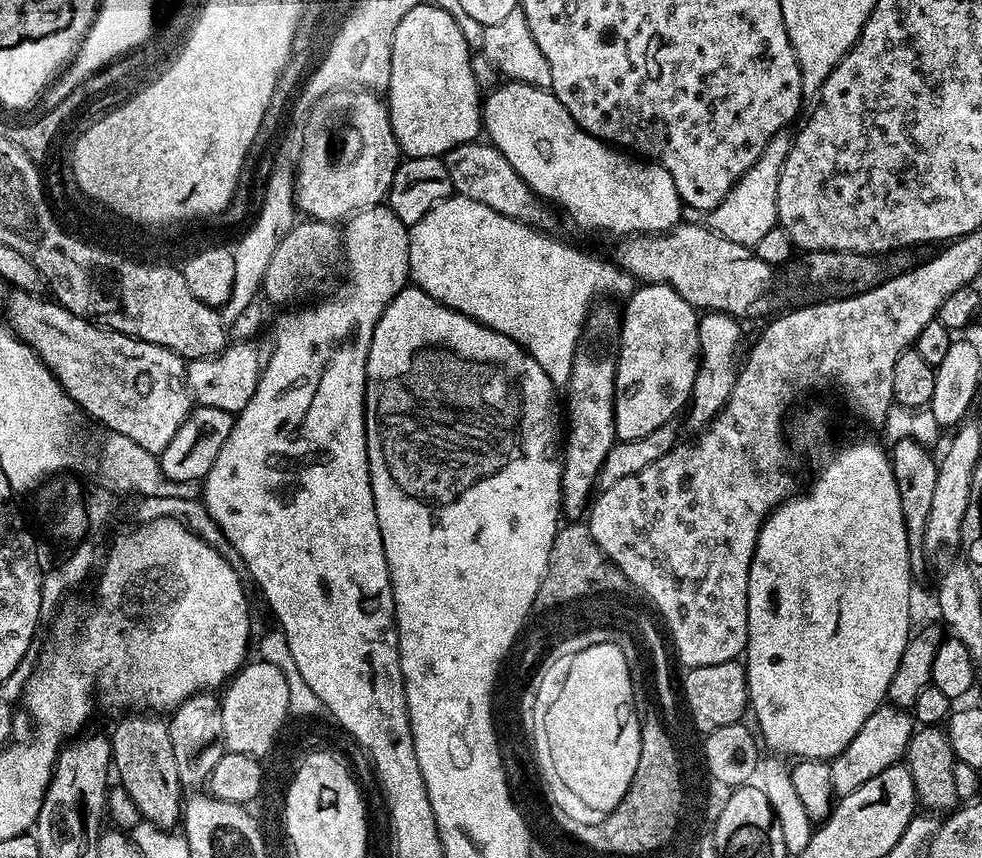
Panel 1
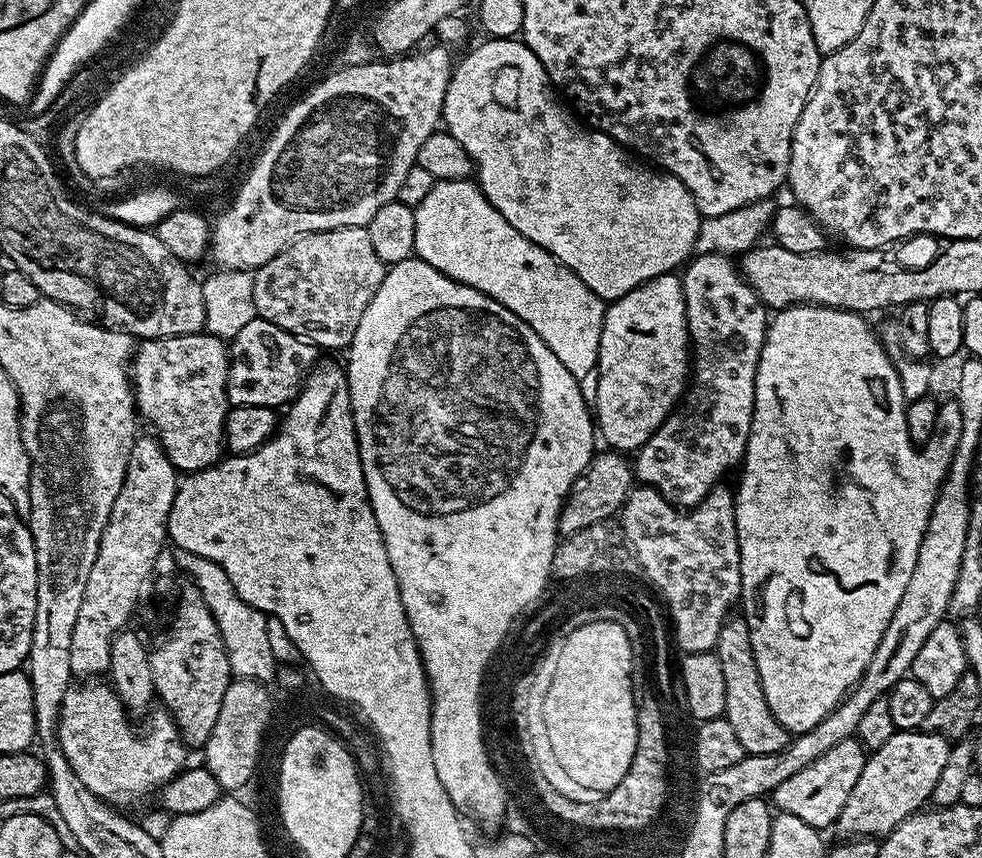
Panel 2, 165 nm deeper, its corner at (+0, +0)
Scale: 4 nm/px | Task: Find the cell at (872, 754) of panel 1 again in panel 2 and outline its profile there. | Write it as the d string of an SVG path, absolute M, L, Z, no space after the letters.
M859 739L838 742L838 746L826 750L822 758L814 758L810 766L798 770L798 774L786 778L782 786L775 788L770 794L771 803L780 812L802 818L802 822L806 822L811 828L831 829L842 814L842 806L846 806L846 798L850 798L850 790L854 790L854 782L858 782L858 774L862 774L865 759L866 749Z

